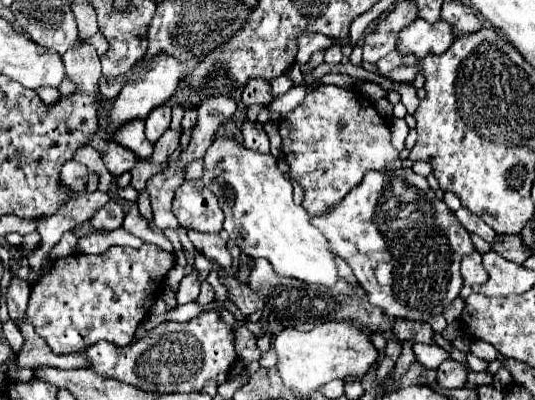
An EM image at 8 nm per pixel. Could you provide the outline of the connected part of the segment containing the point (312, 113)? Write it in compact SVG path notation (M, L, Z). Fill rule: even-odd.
M331 84L317 86L295 110L287 114L287 118L279 122L279 134L283 138L283 156L289 162L289 176L303 186L303 208L309 208L311 216L323 216L331 212L363 180L369 170L393 170L401 166L399 152L391 144L387 122L377 114L375 106L355 88L339 88Z

